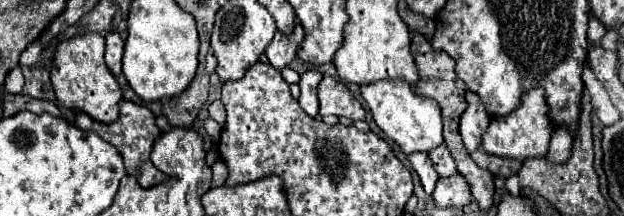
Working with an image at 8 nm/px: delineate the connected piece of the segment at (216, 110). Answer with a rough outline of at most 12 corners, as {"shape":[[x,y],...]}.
{"shape":[[212,101],[208,111],[220,127],[226,123],[222,101]]}

